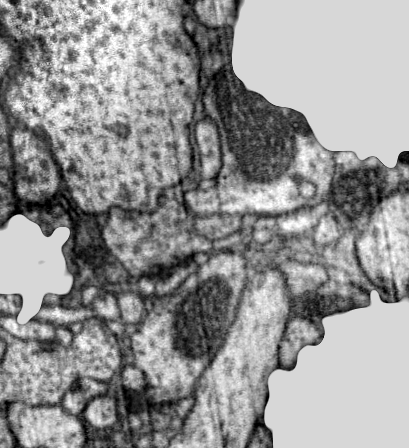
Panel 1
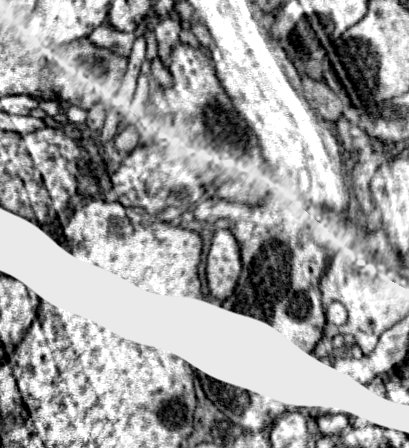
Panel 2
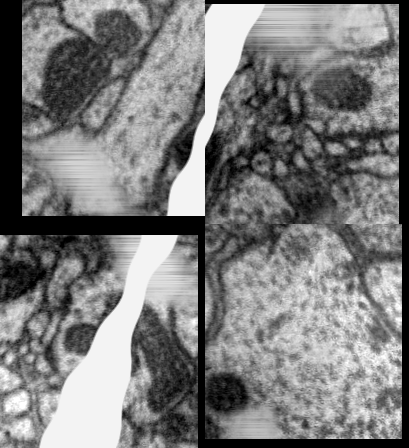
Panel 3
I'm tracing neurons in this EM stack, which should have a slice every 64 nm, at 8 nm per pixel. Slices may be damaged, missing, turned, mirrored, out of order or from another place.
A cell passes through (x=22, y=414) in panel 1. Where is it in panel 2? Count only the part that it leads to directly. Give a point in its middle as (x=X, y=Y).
(x=62, y=14)

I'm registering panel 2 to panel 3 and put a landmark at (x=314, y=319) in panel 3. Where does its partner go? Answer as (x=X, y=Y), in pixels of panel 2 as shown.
(x=93, y=336)

